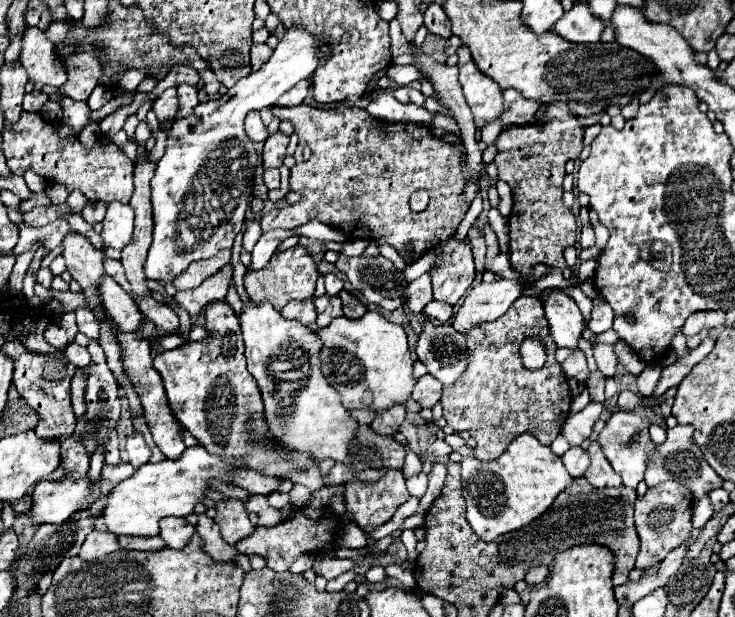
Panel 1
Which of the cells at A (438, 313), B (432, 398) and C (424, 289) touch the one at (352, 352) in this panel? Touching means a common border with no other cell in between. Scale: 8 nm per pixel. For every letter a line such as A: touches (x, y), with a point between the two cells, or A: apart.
A: apart
B: touches (413, 388)
C: apart

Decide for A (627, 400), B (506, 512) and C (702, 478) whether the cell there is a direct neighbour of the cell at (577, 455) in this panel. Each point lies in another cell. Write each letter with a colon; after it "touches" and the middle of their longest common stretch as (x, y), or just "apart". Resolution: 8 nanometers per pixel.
A: apart
B: touches (566, 468)
C: apart

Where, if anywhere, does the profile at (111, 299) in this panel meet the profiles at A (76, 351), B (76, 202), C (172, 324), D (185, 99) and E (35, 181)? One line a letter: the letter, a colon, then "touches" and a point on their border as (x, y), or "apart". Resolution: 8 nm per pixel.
A: apart
B: apart
C: touches (139, 308)
D: apart
E: apart

